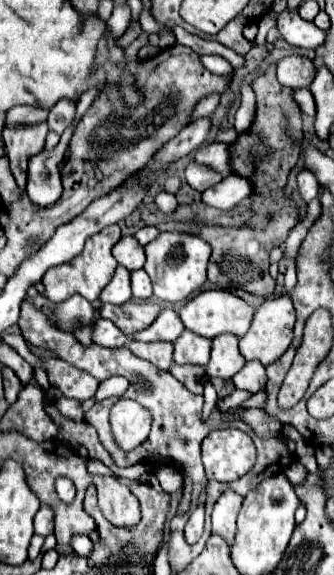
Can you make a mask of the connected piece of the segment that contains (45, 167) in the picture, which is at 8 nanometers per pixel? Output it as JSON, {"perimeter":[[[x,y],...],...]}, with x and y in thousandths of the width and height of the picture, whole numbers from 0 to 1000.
{"perimeter":[[[216,214],[192,231],[180,249],[162,259],[126,259],[102,273],[84,277],[84,315],[78,315],[78,336],[96,346],[96,353],[120,360],[144,360],[168,353],[186,339],[186,318],[180,318],[180,294],[174,283],[192,273],[192,263],[210,249],[210,238],[222,231],[228,217]]]}

